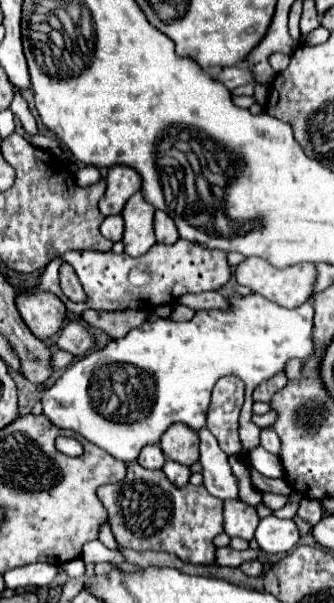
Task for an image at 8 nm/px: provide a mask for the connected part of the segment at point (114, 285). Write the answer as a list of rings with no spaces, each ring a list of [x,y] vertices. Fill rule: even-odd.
[[[178,240],[176,244],[172,246],[166,246],[166,244],[154,244],[154,248],[150,248],[146,252],[146,256],[142,258],[130,258],[126,254],[112,254],[112,252],[68,252],[66,256],[58,258],[58,260],[52,260],[44,272],[40,274],[40,280],[38,280],[38,286],[34,288],[18,288],[18,292],[52,292],[56,294],[62,302],[66,300],[66,308],[80,316],[86,308],[94,308],[94,310],[128,310],[128,308],[158,308],[158,306],[164,306],[164,304],[174,304],[182,294],[190,292],[190,294],[198,294],[198,292],[206,292],[206,290],[220,290],[222,286],[228,284],[228,280],[232,278],[232,270],[228,266],[228,260],[226,260],[226,252],[222,250],[208,250],[200,244],[194,244],[194,242],[188,242],[188,240]],[[62,262],[68,262],[88,300],[84,304],[76,304],[76,302],[70,302],[62,288],[60,288],[60,266]],[[138,264],[148,264],[150,268],[150,282],[146,286],[132,286],[128,282],[128,272],[138,266]]]

